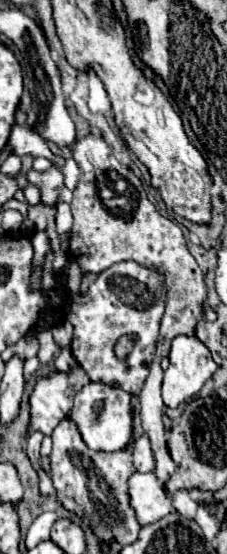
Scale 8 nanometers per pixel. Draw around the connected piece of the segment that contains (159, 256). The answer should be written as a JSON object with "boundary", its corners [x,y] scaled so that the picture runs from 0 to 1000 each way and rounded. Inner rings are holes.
{"boundary":[[[379,242],[335,253],[317,267],[317,282],[361,310],[361,325],[326,343],[326,361],[308,365],[326,386],[326,412],[308,422],[300,458],[352,477],[361,495],[449,491],[511,473],[599,469],[626,480],[661,480],[705,487],[731,498],[731,563],[705,578],[705,610],[678,641],[678,657],[661,664],[661,679],[617,708],[617,755],[643,787],[661,791],[678,830],[687,830],[687,859],[722,874],[740,859],[767,852],[767,834],[731,809],[731,780],[714,765],[722,726],[709,713],[718,668],[705,661],[722,643],[749,639],[749,617],[811,603],[855,606],[863,588],[890,574],[890,552],[907,545],[907,513],[881,480],[855,462],[828,455],[811,422],[793,408],[740,394],[722,394],[678,368],[643,357],[634,336],[617,321],[555,300],[537,300],[502,278],[485,260],[449,249],[449,242]]]}

